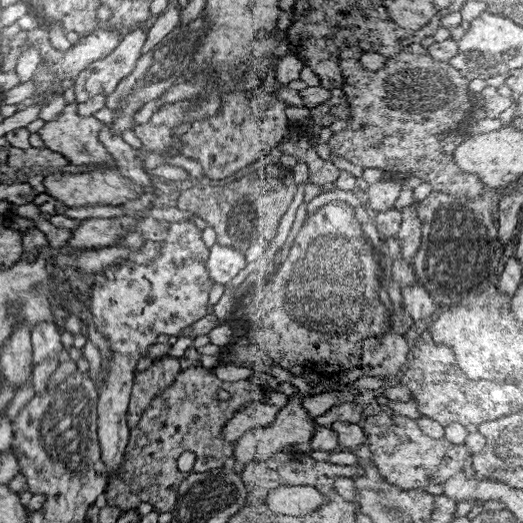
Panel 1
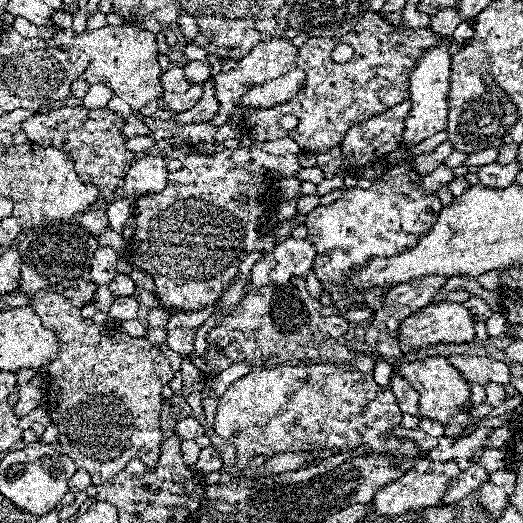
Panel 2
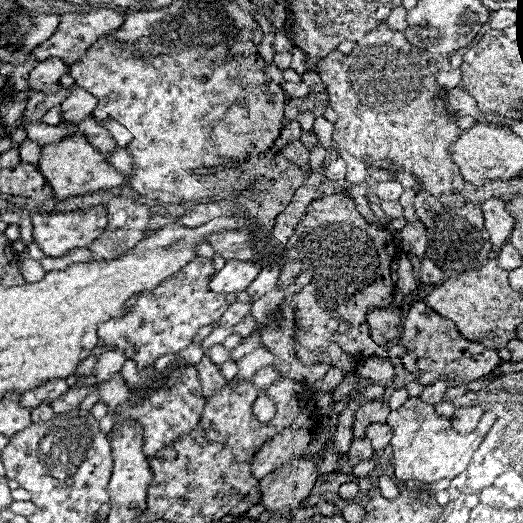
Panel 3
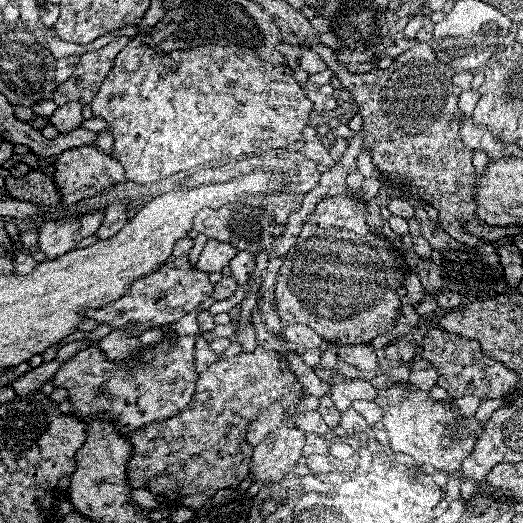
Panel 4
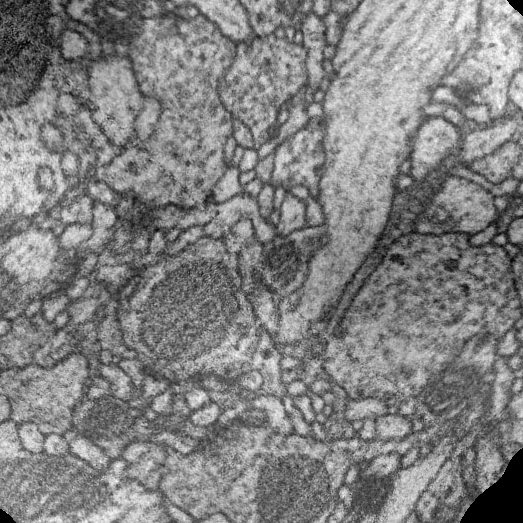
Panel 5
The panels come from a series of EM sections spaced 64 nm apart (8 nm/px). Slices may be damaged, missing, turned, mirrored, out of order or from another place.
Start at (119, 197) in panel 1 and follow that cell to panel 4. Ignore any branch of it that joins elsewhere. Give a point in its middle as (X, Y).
(58, 237)

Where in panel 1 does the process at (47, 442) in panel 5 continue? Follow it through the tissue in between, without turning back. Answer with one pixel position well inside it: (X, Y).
(509, 283)

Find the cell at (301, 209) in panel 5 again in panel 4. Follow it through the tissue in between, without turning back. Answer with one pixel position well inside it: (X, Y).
(215, 256)

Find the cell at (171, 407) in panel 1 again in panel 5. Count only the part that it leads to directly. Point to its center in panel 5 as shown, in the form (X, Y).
(179, 59)

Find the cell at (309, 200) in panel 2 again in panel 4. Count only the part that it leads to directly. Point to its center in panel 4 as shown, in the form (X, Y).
(227, 286)

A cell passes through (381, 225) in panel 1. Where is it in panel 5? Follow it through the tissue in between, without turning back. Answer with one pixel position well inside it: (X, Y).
(197, 397)

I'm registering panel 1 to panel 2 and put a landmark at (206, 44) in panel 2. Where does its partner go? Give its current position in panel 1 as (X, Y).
(323, 469)

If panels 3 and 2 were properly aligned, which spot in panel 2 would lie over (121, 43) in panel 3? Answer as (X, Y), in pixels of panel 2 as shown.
(378, 477)

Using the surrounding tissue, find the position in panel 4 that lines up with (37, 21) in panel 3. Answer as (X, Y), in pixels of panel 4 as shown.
(56, 66)

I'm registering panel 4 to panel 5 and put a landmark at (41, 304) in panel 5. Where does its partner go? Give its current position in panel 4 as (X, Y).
(429, 388)

